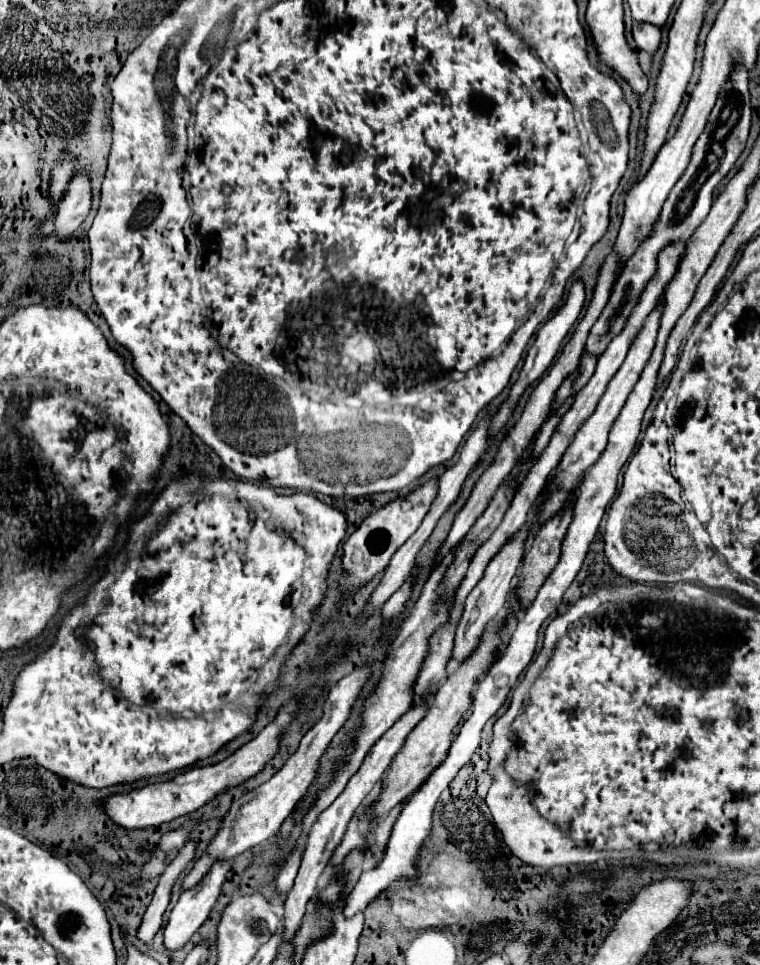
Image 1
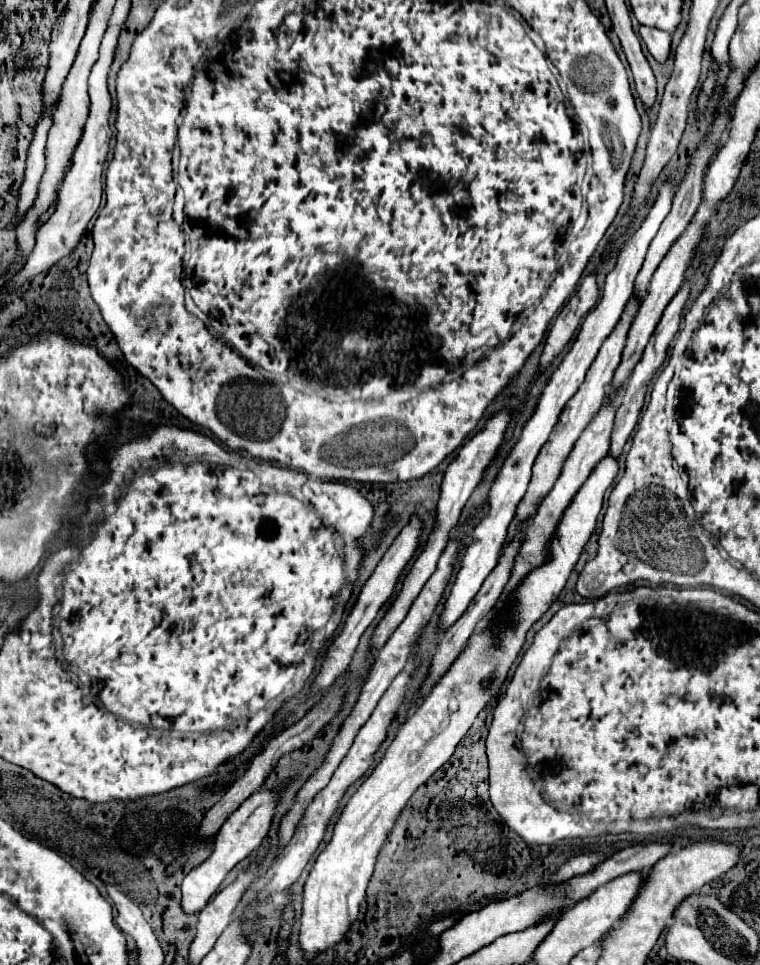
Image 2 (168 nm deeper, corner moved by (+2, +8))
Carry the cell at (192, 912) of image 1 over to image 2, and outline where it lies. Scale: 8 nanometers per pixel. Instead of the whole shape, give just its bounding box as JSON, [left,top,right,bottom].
[181,792,277,914]

